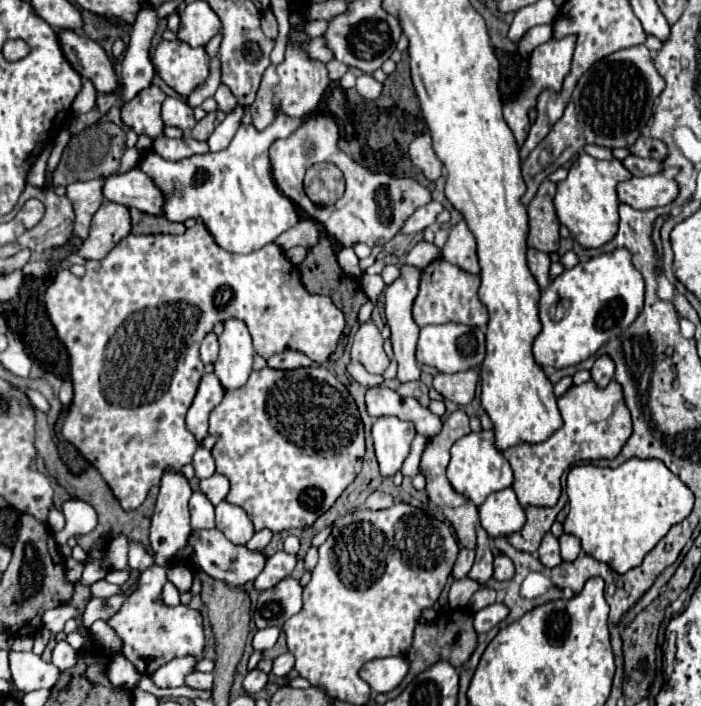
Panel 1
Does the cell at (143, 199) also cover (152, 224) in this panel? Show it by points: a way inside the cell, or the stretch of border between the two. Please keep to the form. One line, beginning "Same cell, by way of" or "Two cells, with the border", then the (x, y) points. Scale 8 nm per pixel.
Two cells, with the border (129, 208), (136, 207), (139, 211), (143, 211), (143, 213), (149, 215), (162, 216)

